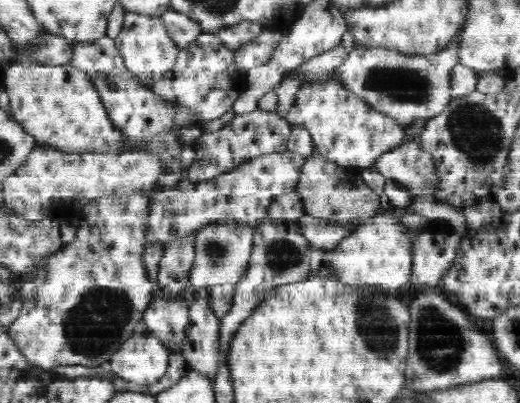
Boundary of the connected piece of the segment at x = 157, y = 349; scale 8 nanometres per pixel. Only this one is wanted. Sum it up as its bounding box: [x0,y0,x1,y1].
[108,330,170,385]

